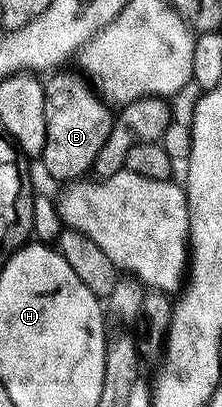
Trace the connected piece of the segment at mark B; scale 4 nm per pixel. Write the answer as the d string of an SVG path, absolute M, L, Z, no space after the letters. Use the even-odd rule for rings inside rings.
M57 75L50 77L55 79L47 78L44 83L46 140L40 162L46 166L46 171L52 178L78 181L85 176L82 175L85 171L89 172L93 168L100 148L104 141L108 141L108 133L114 124L114 115L111 108L84 85L83 88L76 80Z

